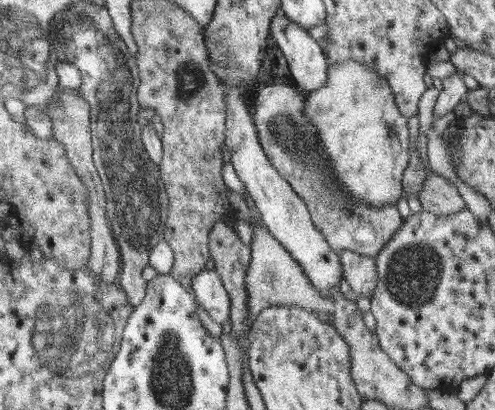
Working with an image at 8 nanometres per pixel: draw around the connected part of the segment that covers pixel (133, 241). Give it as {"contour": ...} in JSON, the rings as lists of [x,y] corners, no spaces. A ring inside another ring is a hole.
{"contour":[[[88,14],[82,21],[82,26],[96,32],[96,38],[90,38],[90,42],[98,46],[102,72],[98,76],[86,76],[86,64],[82,64],[84,84],[81,96],[90,102],[90,106],[94,106],[94,138],[91,141],[98,146],[94,150],[94,164],[103,182],[107,218],[122,261],[119,286],[122,286],[128,296],[128,303],[134,308],[146,298],[147,282],[142,279],[142,272],[149,266],[151,248],[164,239],[168,208],[167,190],[159,167],[150,160],[141,139],[141,126],[137,121],[141,106],[137,99],[137,90],[142,78],[139,76],[135,56],[122,39],[120,46],[116,46],[116,42],[112,46],[106,46],[104,38],[108,36],[100,32],[100,26],[92,24],[92,18],[88,18]]]}

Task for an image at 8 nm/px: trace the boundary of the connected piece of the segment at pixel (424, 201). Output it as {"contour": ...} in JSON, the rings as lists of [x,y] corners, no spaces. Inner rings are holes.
{"contour":[[[429,171],[419,190],[419,202],[422,210],[435,215],[451,215],[459,213],[464,208],[464,200],[460,198],[456,185],[448,186],[448,180]]]}

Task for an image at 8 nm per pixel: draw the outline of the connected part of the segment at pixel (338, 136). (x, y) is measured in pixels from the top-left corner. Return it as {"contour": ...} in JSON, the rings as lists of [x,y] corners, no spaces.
{"contour":[[[350,60],[342,64],[328,66],[328,80],[318,90],[307,95],[306,116],[317,128],[319,141],[329,159],[333,160],[338,180],[353,194],[355,199],[364,201],[373,207],[396,205],[402,194],[402,179],[408,168],[408,122],[395,101],[395,94],[387,81],[372,67]]]}

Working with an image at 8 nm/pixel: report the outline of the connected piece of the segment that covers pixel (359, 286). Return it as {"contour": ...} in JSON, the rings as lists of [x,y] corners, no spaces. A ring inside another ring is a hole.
{"contour":[[[350,250],[341,251],[340,258],[344,278],[353,293],[372,298],[378,281],[376,259]]]}

